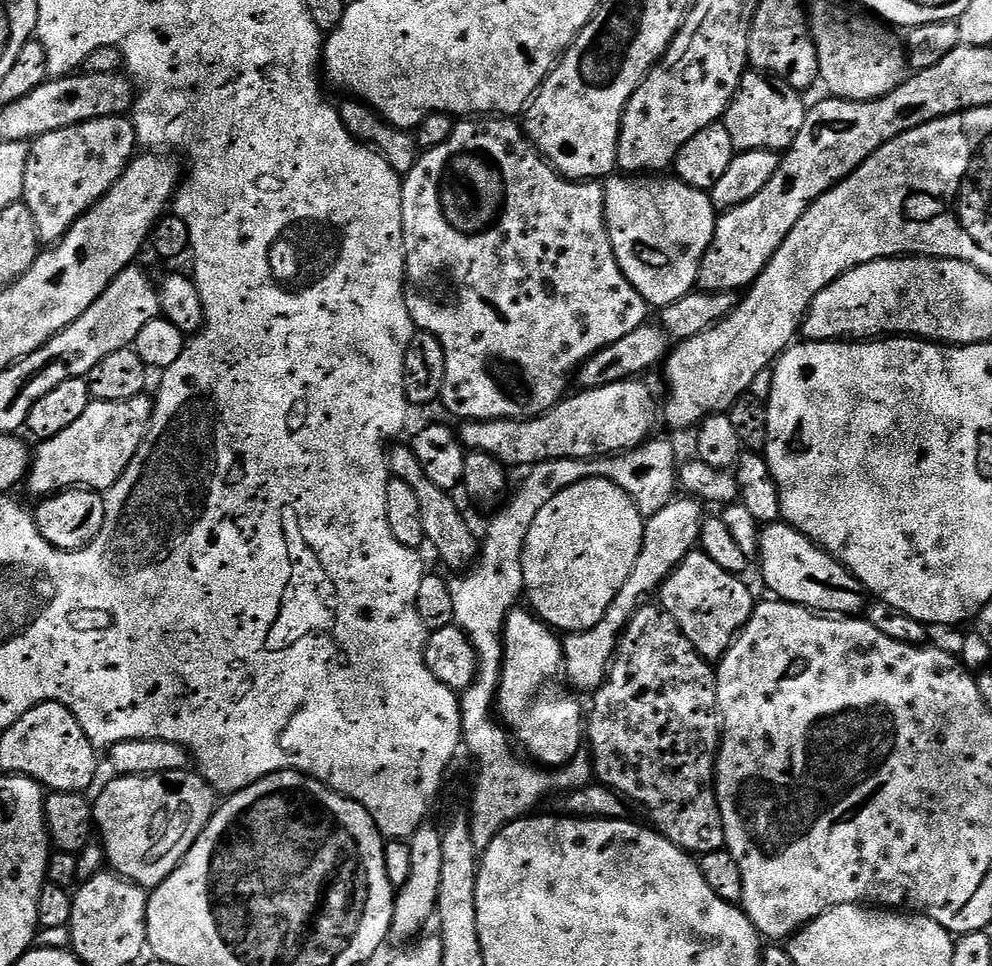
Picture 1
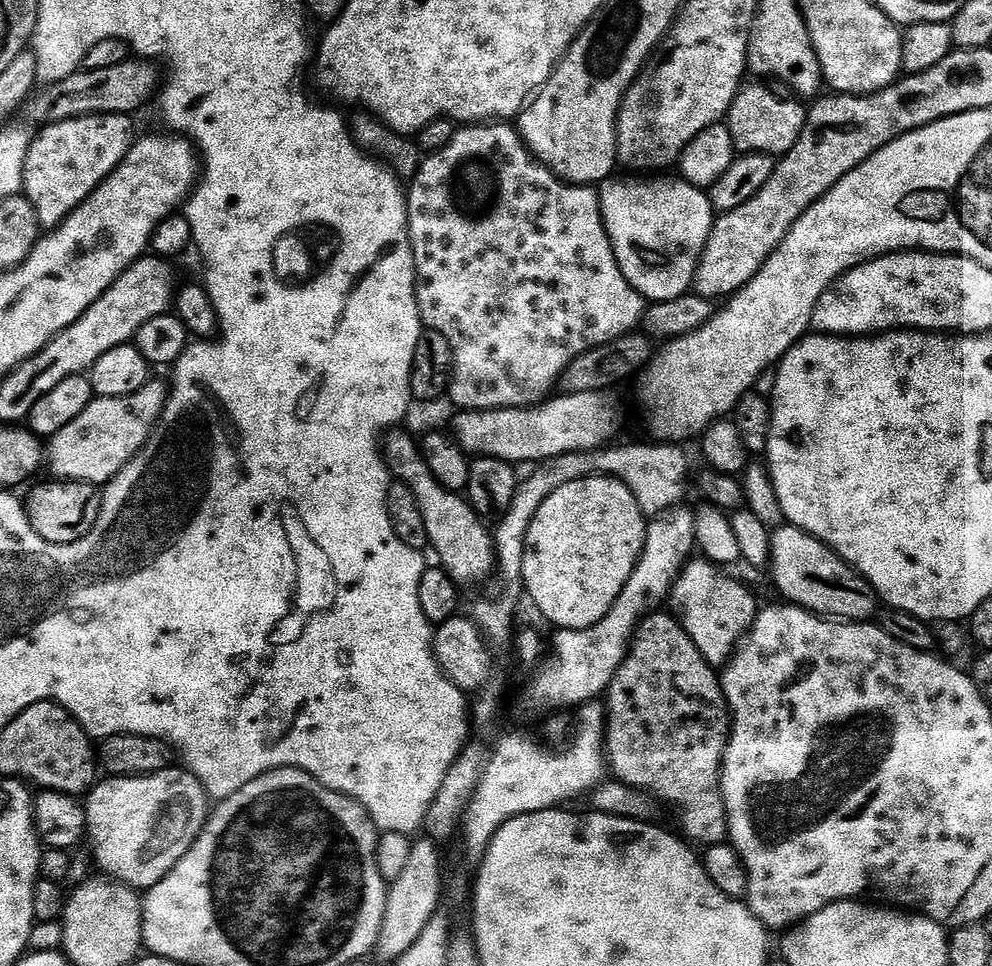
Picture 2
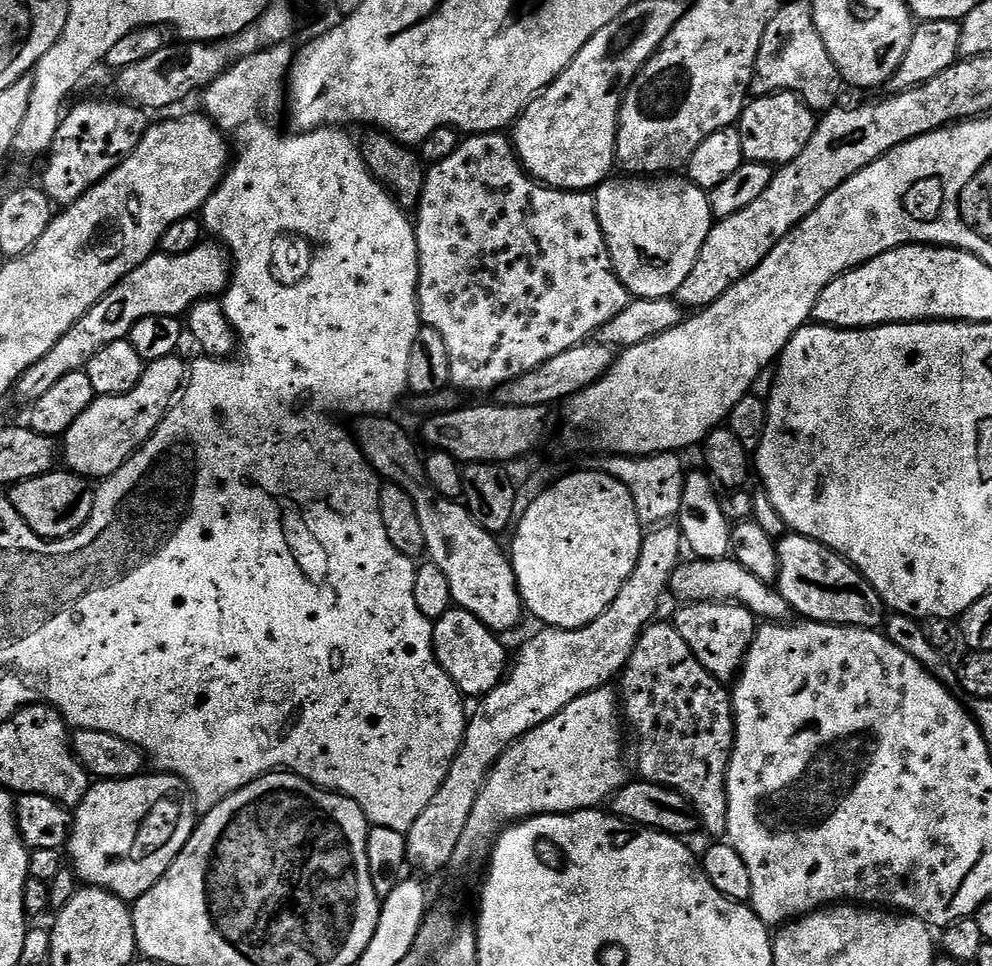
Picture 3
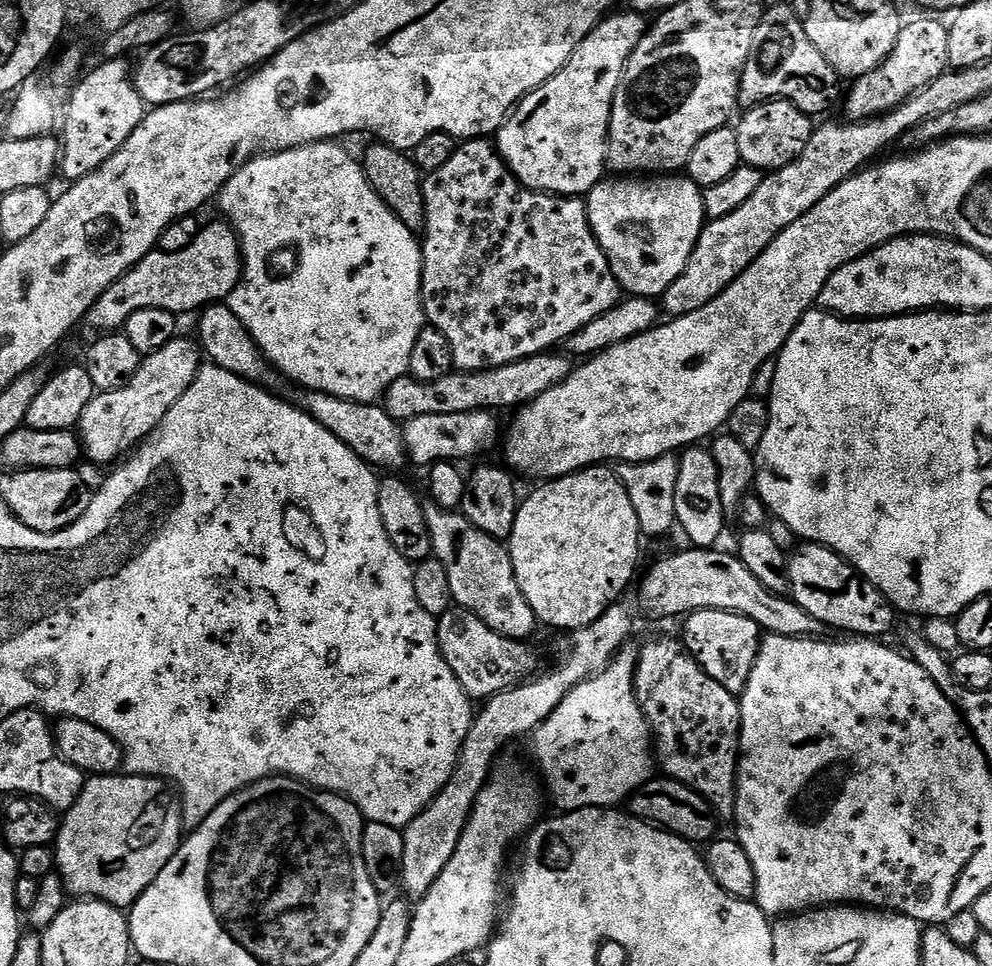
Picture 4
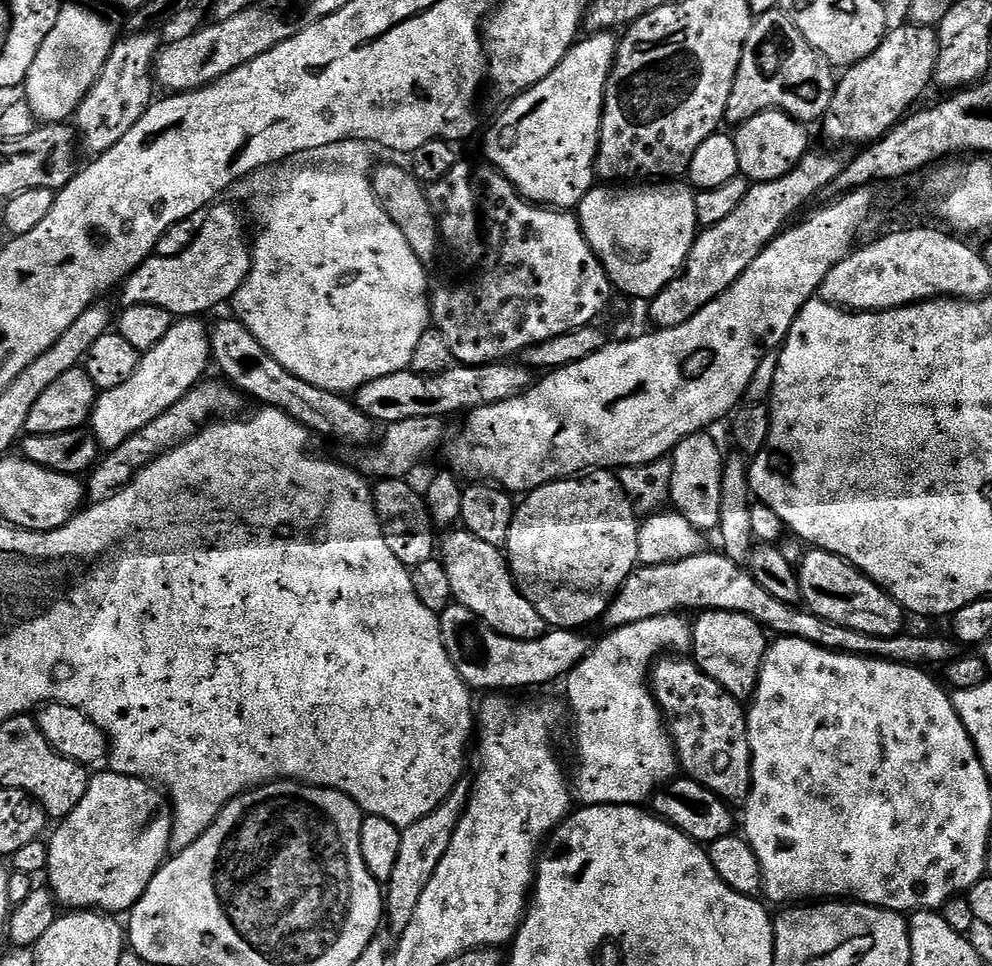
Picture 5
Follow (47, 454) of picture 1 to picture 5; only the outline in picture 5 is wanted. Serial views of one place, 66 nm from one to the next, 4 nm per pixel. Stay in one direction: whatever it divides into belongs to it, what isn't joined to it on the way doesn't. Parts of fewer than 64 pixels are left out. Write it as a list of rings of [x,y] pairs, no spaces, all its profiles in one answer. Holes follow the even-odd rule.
[[[180,318],[166,330],[166,338],[149,352],[141,355],[138,370],[122,386],[101,391],[92,410],[90,430],[96,435],[101,449],[111,450],[122,446],[126,438],[138,434],[142,426],[150,426],[158,414],[170,410],[191,388],[205,379],[204,371],[210,368],[212,351],[208,337],[209,325],[200,318]]]

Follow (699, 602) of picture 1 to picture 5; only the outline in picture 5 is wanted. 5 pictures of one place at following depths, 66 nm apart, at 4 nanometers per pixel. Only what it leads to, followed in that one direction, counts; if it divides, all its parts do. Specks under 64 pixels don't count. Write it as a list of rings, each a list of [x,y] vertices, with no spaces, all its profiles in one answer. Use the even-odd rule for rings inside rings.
[[[704,610],[697,616],[700,617],[691,621],[691,659],[702,672],[710,678],[714,678],[714,682],[718,682],[718,686],[722,686],[722,690],[730,693],[735,700],[751,701],[752,696],[756,693],[760,667],[770,643],[766,630],[758,622],[754,622],[754,618],[737,612]]]

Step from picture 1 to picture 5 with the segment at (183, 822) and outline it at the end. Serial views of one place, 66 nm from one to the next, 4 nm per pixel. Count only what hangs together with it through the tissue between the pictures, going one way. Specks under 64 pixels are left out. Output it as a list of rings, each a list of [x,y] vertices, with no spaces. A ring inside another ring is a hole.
[[[111,770],[99,772],[89,779],[82,802],[78,802],[72,813],[55,825],[56,833],[52,840],[47,841],[46,884],[56,896],[57,905],[65,909],[128,914],[150,886],[156,871],[169,859],[172,848],[172,805],[165,793],[147,780],[123,776]]]

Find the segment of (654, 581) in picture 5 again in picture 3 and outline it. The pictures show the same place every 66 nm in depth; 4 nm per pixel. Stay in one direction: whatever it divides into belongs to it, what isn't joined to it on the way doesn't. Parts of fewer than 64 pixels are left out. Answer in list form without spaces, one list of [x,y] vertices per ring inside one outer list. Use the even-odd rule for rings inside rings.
[[[692,558],[689,561],[689,564],[688,561],[680,563],[672,571],[670,592],[671,595],[676,595],[680,602],[715,600],[740,604],[764,622],[784,622],[793,615],[790,602],[786,602],[779,587],[762,582],[762,578],[750,574],[750,570],[746,570],[746,566],[739,564],[735,558],[722,560]]]

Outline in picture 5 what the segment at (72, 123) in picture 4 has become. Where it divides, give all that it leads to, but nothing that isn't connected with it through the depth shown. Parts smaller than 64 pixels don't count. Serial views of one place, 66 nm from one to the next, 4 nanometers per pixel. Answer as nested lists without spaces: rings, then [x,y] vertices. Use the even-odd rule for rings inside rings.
[[[149,30],[121,35],[112,48],[110,58],[106,58],[106,66],[102,66],[102,72],[91,90],[76,108],[74,124],[78,129],[78,144],[88,158],[101,156],[110,150],[110,146],[122,142],[122,138],[130,134],[134,122],[138,122],[138,118],[146,114],[149,104],[153,103],[154,65],[156,54],[162,47],[162,40],[156,34]]]

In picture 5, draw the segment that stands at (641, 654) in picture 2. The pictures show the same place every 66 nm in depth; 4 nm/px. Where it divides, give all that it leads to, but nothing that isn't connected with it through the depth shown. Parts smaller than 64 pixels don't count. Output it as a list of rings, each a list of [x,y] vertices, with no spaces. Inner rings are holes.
[[[668,658],[659,659],[652,665],[650,687],[665,725],[670,726],[683,775],[706,786],[729,804],[739,805],[748,797],[752,785],[752,755],[745,705],[722,690],[722,686],[702,672],[695,662],[684,661],[684,658],[664,659]]]

